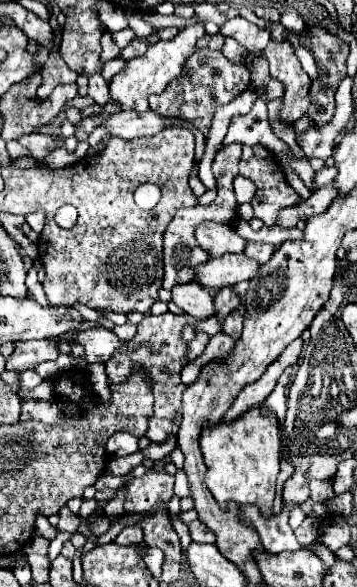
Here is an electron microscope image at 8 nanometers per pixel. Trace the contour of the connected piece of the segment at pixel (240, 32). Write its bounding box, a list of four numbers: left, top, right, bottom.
[221,17,269,53]

